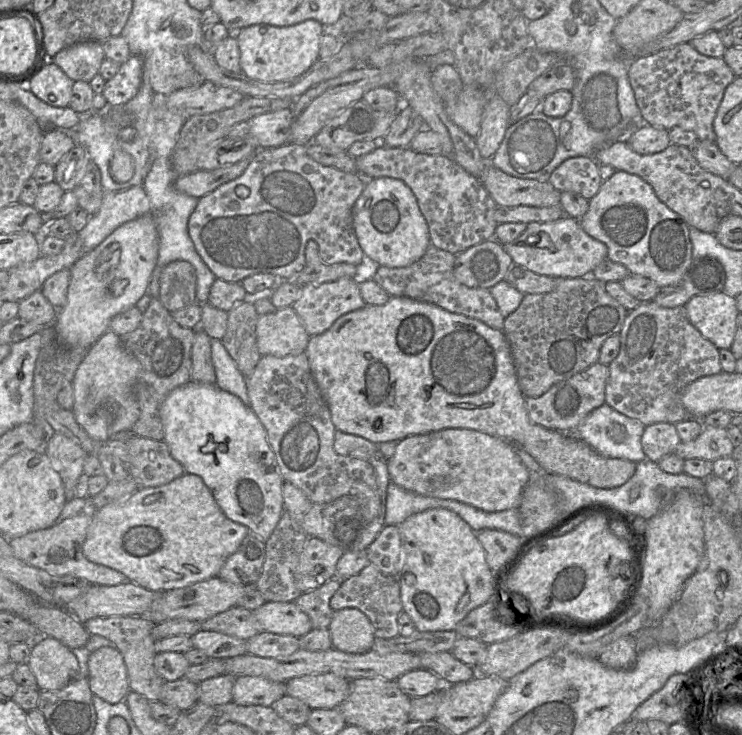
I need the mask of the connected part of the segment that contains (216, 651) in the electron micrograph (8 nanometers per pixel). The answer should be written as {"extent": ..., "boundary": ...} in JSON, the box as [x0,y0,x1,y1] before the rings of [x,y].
{"extent":[191,630,247,659],"boundary":[[[200,630],[191,636],[193,647],[202,650],[209,659],[231,658],[247,653],[247,640],[217,631]]]}

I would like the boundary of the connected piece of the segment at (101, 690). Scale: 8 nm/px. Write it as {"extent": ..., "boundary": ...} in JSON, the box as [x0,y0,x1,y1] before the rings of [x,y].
{"extent":[88,646,130,704],"boundary":[[[102,646],[88,659],[88,682],[93,695],[110,704],[125,701],[130,691],[127,668],[121,652],[114,646]]]}

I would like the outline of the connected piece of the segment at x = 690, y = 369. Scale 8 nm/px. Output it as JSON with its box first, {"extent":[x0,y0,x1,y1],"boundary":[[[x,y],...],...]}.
{"extent":[605,301,723,426],"boundary":[[[653,301],[641,302],[637,308],[629,311],[619,338],[619,354],[608,365],[609,376],[605,389],[605,403],[616,411],[639,420],[644,426],[659,422],[675,424],[691,418],[681,402],[684,389],[701,377],[723,371],[719,349],[690,323],[685,306],[665,308]]]}

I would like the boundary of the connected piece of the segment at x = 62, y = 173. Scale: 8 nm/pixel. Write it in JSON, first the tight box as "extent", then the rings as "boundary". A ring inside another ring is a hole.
{"extent":[55,145,88,191],"boundary":[[[76,145],[55,166],[55,182],[64,191],[74,190],[82,179],[88,163],[85,149]]]}

